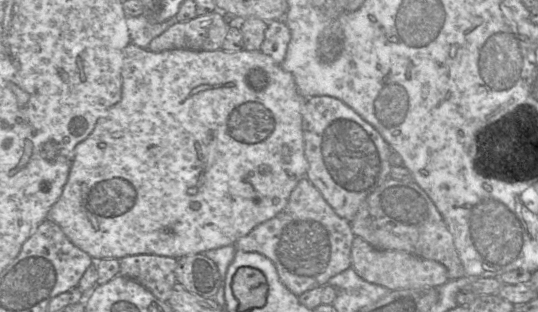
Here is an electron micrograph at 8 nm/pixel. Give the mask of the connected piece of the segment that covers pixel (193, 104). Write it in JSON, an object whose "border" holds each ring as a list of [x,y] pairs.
{"border":[[[129,43],[123,51],[121,99],[98,120],[88,138],[77,146],[67,182],[46,219],[56,223],[75,246],[94,260],[120,260],[139,254],[166,256],[178,260],[187,255],[234,244],[256,226],[281,212],[296,185],[307,173],[302,130],[305,100],[297,89],[293,75],[260,50],[151,52],[148,48]]]}

